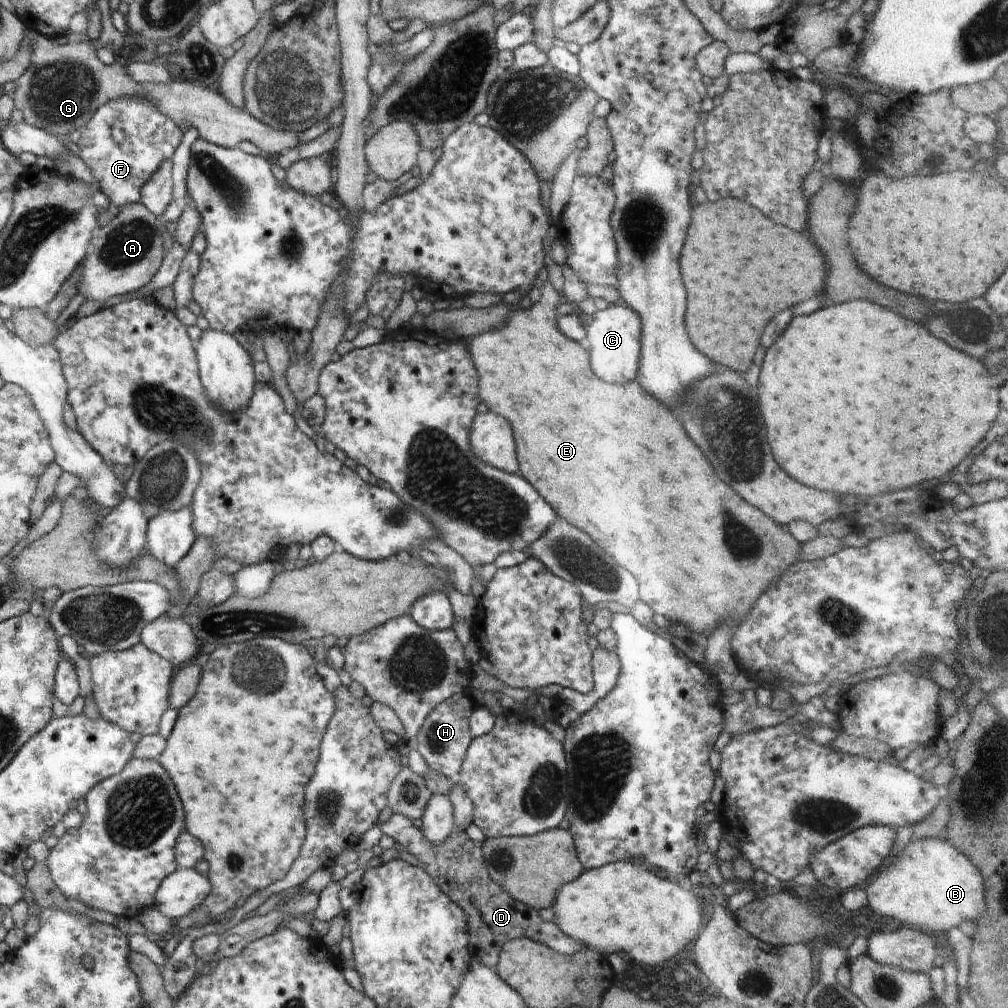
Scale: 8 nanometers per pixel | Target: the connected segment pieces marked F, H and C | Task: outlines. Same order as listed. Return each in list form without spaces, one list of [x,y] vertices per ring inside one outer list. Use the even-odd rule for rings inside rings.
[[[145,97],[134,99],[114,99],[103,104],[81,130],[77,142],[80,147],[80,158],[92,170],[93,175],[100,180],[102,191],[111,202],[119,208],[123,204],[138,203],[141,200],[141,188],[150,180],[159,166],[171,158],[180,144],[183,136],[181,128],[164,113],[159,112],[157,103],[148,101]]]
[[[468,687],[435,706],[420,725],[414,742],[429,768],[449,779],[453,779],[460,772],[467,748],[473,739],[469,718],[479,705],[470,689]]]
[[[620,303],[610,308],[597,311],[593,315],[593,324],[587,330],[586,348],[590,350],[590,366],[594,374],[606,382],[614,384],[628,384],[638,376],[641,357],[641,318],[636,311]]]

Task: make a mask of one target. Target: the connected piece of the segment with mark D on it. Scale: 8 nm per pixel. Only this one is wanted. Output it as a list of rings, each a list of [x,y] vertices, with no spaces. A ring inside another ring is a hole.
[[[394,812],[385,823],[376,826],[380,835],[390,836],[412,856],[416,856],[422,870],[469,916],[469,951],[474,961],[495,969],[504,943],[520,937],[545,944],[563,955],[571,955],[586,947],[583,943],[568,938],[556,923],[542,920],[535,908],[512,898],[498,886],[498,883],[490,878],[488,869],[486,870],[480,844],[472,841],[465,832],[453,830],[442,842],[433,843],[420,829],[414,827],[408,817]],[[459,872],[464,873],[464,880],[459,876]],[[473,881],[476,881],[475,885],[471,885]]]

